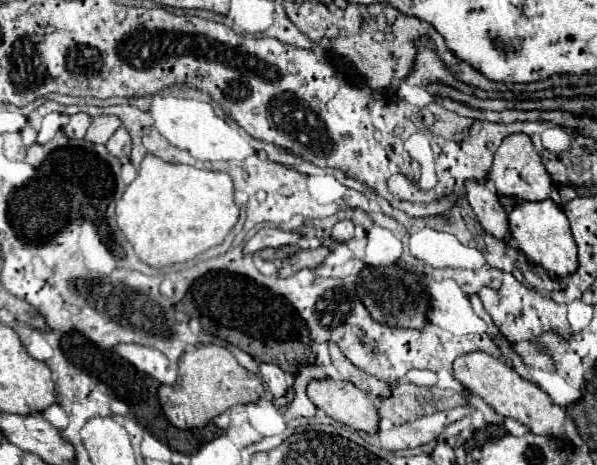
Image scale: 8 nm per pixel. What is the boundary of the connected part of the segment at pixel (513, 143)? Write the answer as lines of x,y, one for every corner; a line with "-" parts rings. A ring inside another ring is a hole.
511,134
507,136
493,156
493,166
489,172
489,180
495,184
497,192
503,196
523,196
525,200
545,200
549,198
551,178
541,162
541,156
535,152
533,142
527,134

